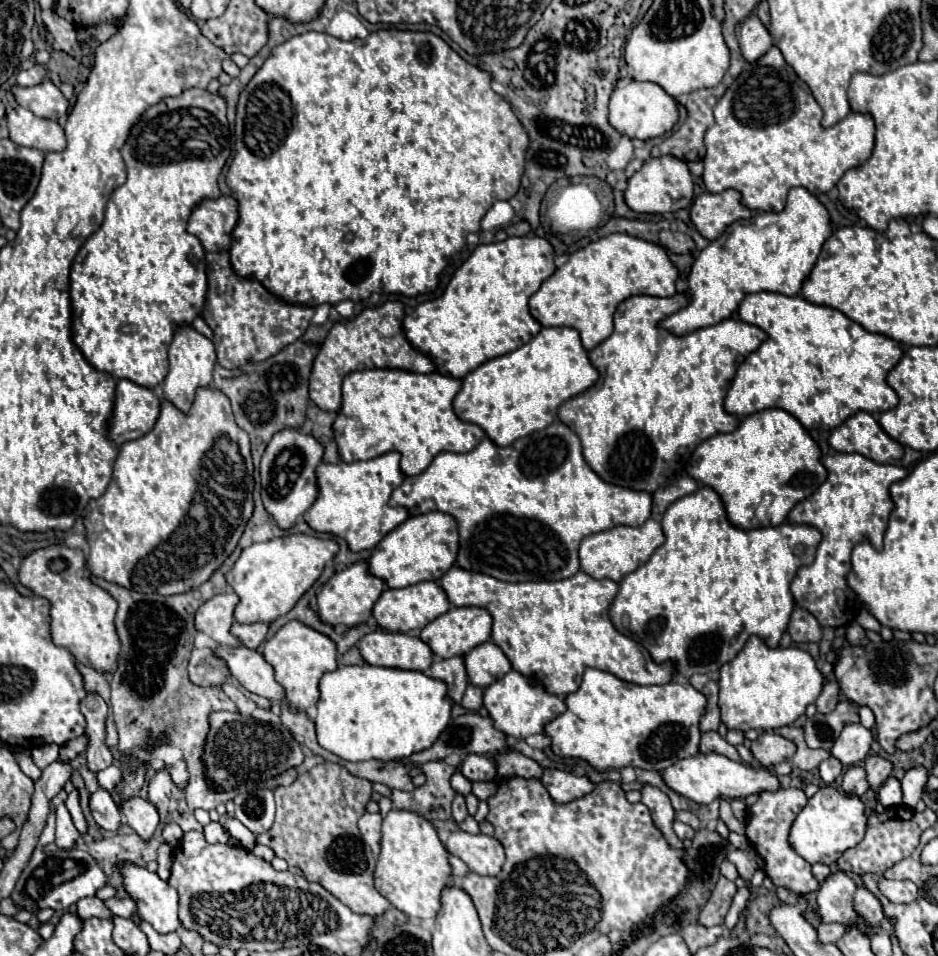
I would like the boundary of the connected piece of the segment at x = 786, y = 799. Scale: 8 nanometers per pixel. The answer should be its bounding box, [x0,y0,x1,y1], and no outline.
[746,787,820,895]

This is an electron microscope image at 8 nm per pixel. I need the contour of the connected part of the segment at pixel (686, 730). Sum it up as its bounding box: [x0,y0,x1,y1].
[544,669,706,771]

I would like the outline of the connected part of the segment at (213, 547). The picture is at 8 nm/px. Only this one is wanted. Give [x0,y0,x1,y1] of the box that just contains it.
[84,389,252,595]

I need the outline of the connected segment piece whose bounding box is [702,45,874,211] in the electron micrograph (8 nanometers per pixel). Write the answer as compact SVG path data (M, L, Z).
M774 45L754 63L746 63L738 79L714 107L716 123L706 131L702 181L708 193L736 189L750 211L782 211L792 187L828 193L848 169L862 167L874 149L874 121L866 113L850 113L830 129L820 125L822 109L806 83L784 63Z

